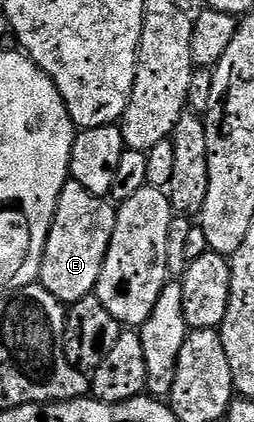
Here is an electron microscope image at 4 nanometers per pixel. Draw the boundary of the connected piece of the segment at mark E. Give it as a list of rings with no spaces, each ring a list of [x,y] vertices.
[[[73,179],[60,191],[56,215],[42,252],[40,284],[63,305],[69,307],[91,296],[98,288],[100,271],[116,227],[118,214],[113,204],[92,195]]]

